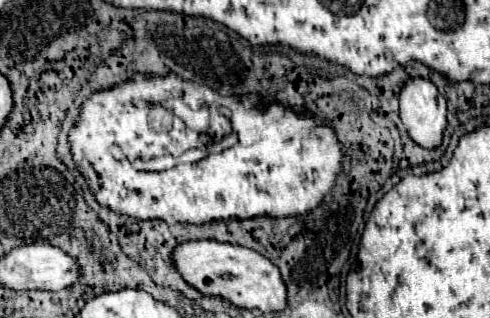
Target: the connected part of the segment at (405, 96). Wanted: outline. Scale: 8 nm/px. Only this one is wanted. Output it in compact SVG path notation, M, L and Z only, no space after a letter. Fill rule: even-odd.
M413 77L401 87L399 115L415 143L427 149L441 143L447 125L447 107L445 97L429 79Z

